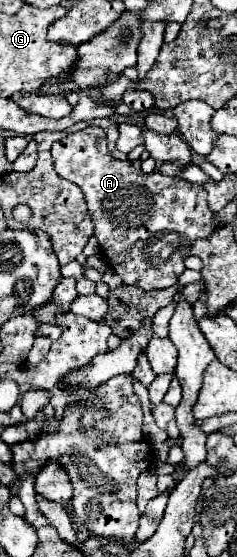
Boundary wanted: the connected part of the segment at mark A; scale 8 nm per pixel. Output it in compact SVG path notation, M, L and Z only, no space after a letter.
M87 127L83 131L65 135L61 141L53 143L51 155L55 171L81 187L95 223L93 235L97 237L107 259L113 263L111 269L123 279L123 283L141 287L143 291L177 285L179 275L185 271L185 259L189 257L191 245L215 231L215 219L207 207L207 191L197 183L189 183L179 177L165 177L157 171L143 173L131 161L113 159L107 151L107 137L101 127Z

